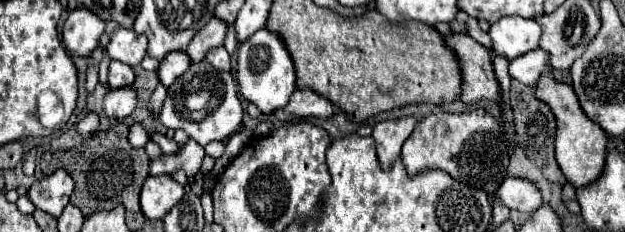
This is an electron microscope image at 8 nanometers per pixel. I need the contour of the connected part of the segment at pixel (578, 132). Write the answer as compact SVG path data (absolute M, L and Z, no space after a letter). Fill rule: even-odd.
M543 73L537 81L535 97L539 101L547 103L555 115L555 121L557 121L555 159L557 159L563 175L567 177L567 181L573 183L575 187L581 187L581 185L597 179L597 175L601 173L601 167L605 165L607 135L601 131L601 127L597 127L597 123L593 123L589 117L585 117L575 93L573 93L573 87L557 83L549 73Z

